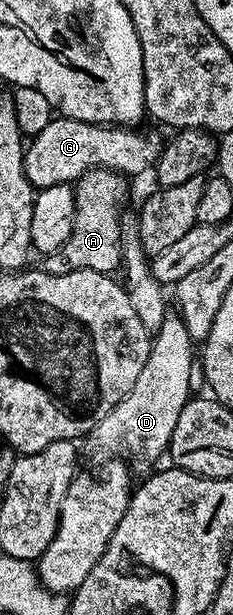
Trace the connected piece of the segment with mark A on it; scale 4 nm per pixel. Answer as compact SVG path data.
M90 168L82 173L72 185L75 198L75 218L71 226L71 236L59 250L48 253L44 257L44 271L51 274L71 274L75 270L95 270L106 274L114 273L114 269L120 269L123 264L123 239L121 240L121 207L129 196L130 181L121 172L114 168Z

